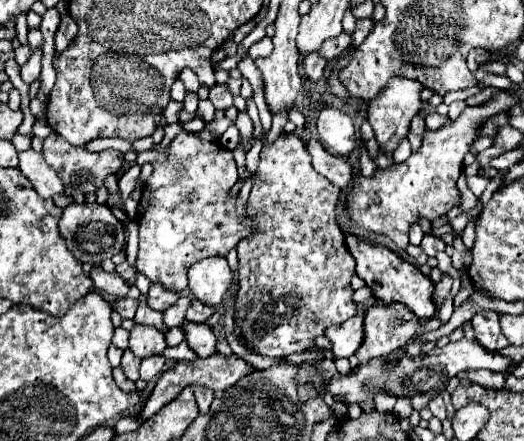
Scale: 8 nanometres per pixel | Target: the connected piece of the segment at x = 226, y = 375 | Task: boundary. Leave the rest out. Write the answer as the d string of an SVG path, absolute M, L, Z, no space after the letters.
M215 354L215 356L205 358L205 360L203 360L203 358L197 358L195 362L177 362L171 370L165 370L165 372L163 372L163 376L159 378L159 382L157 382L157 386L153 388L151 396L147 398L147 402L145 402L143 408L139 410L137 418L139 418L139 422L151 418L151 416L157 414L165 404L169 404L171 400L175 400L175 398L179 396L179 392L181 392L183 388L187 388L187 386L197 384L197 386L207 386L207 388L211 388L211 390L225 390L225 388L233 386L239 378L243 378L245 374L249 374L249 372L253 372L253 370L255 370L255 368L253 368L251 364L247 364L245 360L241 360L241 358L237 358L237 356L225 358L225 356L221 356L221 354Z

